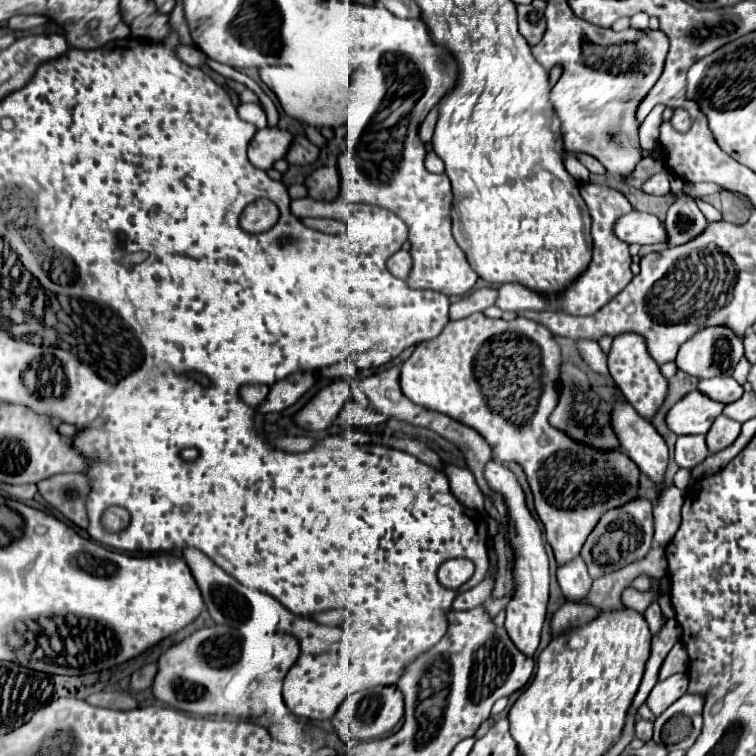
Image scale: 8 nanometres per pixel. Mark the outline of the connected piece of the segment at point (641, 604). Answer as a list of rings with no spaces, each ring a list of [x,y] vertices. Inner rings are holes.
[[[628,587],[622,593],[622,605],[628,607],[628,609],[634,609],[638,613],[642,613],[654,599],[656,599],[656,591],[654,589],[648,589],[646,593],[640,593],[634,587]]]

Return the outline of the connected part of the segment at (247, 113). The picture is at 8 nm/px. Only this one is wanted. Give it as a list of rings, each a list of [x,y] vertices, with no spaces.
[[[242,103],[242,105],[238,107],[238,115],[240,115],[244,121],[256,125],[258,129],[268,127],[266,113],[264,113],[264,109],[262,109],[260,105],[256,105],[256,103]]]

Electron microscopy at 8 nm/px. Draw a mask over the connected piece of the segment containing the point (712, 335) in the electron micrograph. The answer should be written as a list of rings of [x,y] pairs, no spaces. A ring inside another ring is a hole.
[[[716,325],[716,327],[698,329],[698,333],[694,333],[694,337],[690,337],[690,341],[682,343],[678,357],[676,357],[676,365],[678,365],[678,369],[686,371],[688,375],[694,375],[698,379],[708,379],[708,377],[716,377],[716,375],[732,375],[732,371],[742,355],[744,355],[742,339],[738,339],[738,335],[734,335],[734,331],[730,327]]]

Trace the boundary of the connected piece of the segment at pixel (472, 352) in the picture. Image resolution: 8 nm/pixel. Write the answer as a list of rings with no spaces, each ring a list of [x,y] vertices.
[[[472,313],[470,317],[448,321],[438,337],[422,341],[414,349],[402,365],[400,387],[416,405],[440,411],[482,433],[490,447],[494,447],[494,457],[502,463],[516,461],[522,465],[534,493],[536,513],[544,523],[546,539],[554,549],[554,557],[558,563],[570,563],[580,555],[586,537],[592,533],[594,525],[598,525],[602,513],[622,507],[626,501],[640,499],[640,469],[620,449],[590,449],[590,445],[574,441],[568,433],[562,433],[548,423],[548,417],[558,403],[560,365],[560,349],[544,325],[526,317],[504,321],[486,317],[484,313]]]

